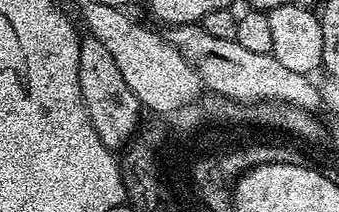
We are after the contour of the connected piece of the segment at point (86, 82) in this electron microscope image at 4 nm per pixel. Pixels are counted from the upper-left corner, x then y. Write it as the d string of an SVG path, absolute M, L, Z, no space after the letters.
M91 36L81 37L78 52L78 84L82 88L82 100L94 124L94 132L98 132L102 144L105 148L123 147L141 125L139 122L142 107L134 92L126 88L126 80L122 80L122 72L118 72L118 64L114 64L114 56L106 52L106 44L102 44L102 40Z

